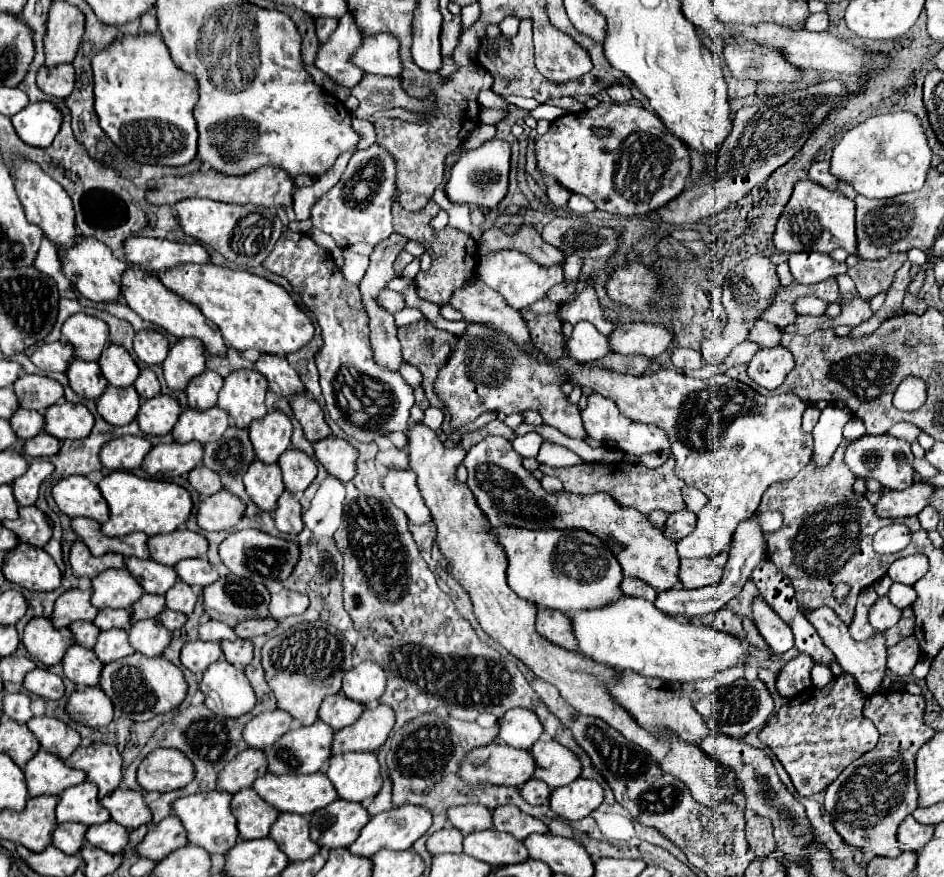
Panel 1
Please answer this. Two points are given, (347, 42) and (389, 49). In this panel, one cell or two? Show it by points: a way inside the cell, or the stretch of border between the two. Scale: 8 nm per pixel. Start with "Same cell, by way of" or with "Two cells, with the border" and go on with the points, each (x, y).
Two cells, with the border (365, 74), (358, 66), (353, 66), (351, 58), (357, 51), (357, 48), (360, 48), (361, 44), (364, 43), (366, 37)

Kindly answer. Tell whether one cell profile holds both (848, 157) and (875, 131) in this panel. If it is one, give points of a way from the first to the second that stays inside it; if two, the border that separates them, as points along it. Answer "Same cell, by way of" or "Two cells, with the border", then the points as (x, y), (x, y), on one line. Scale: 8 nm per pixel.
Same cell, by way of (865, 142)

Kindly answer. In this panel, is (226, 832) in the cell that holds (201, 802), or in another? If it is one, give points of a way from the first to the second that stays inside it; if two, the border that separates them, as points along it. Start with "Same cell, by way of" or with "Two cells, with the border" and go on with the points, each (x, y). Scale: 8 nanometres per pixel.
Same cell, by way of (213, 821)

